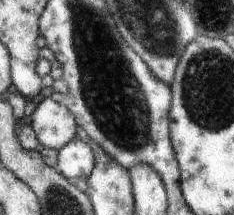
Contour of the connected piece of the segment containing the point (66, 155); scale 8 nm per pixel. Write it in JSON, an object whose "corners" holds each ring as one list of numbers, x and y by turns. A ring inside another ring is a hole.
{"corners":[[78,137,73,140,64,150,60,151,60,164,57,170,67,179,89,177,95,165,90,147,86,146]]}

